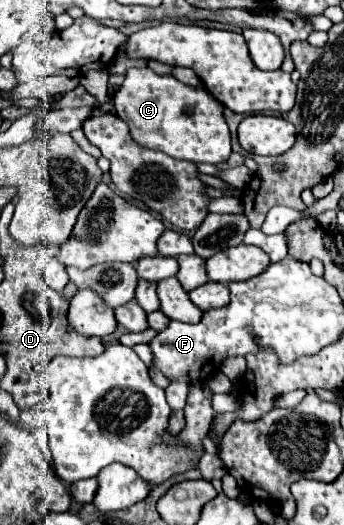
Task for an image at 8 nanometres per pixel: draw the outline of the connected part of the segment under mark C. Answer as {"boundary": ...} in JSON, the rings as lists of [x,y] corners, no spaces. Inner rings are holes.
{"boundary":[[[130,68],[124,84],[114,92],[114,108],[130,126],[138,144],[166,152],[172,158],[218,166],[224,164],[232,152],[222,104],[218,104],[204,88],[182,84],[172,74],[160,76],[150,68]]]}

